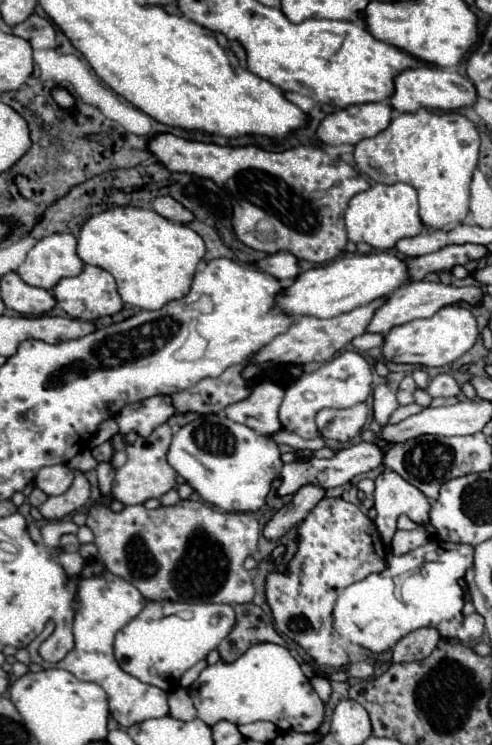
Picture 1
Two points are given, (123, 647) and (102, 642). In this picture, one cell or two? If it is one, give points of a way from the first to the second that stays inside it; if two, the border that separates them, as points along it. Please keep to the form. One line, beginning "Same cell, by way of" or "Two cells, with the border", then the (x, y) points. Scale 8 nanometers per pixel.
Two cells, with the border (147, 601), (140, 614), (131, 622), (128, 622), (116, 634), (113, 645), (114, 656), (124, 672), (135, 676), (146, 684), (157, 686), (168, 693)

